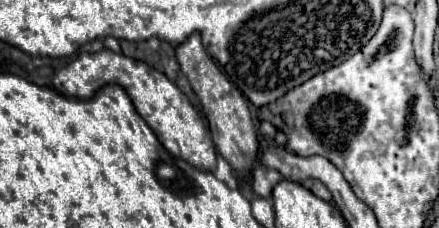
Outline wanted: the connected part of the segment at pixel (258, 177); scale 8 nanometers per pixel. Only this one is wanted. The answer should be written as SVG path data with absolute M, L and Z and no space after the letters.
M263 165L253 167L253 191L261 197L271 197L271 189L281 179L281 173L275 169L267 169Z

